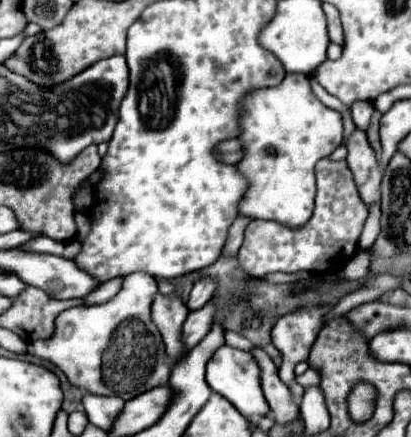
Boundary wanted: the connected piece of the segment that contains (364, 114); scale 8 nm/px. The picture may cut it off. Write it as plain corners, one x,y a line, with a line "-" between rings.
356,101
350,109
352,109
352,119
354,119
356,127
362,129
362,131
366,131
368,125
370,125
370,117
374,113
372,103
370,101

